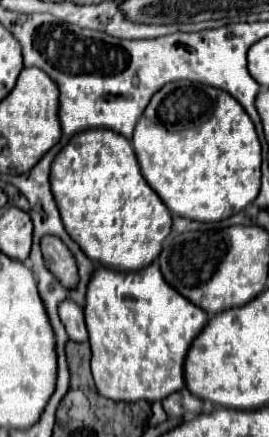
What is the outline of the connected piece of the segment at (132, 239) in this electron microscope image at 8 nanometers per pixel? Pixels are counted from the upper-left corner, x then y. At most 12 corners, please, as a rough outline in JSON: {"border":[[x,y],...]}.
{"border":[[111,130],[71,138],[51,192],[109,270],[147,268],[173,226]]}

